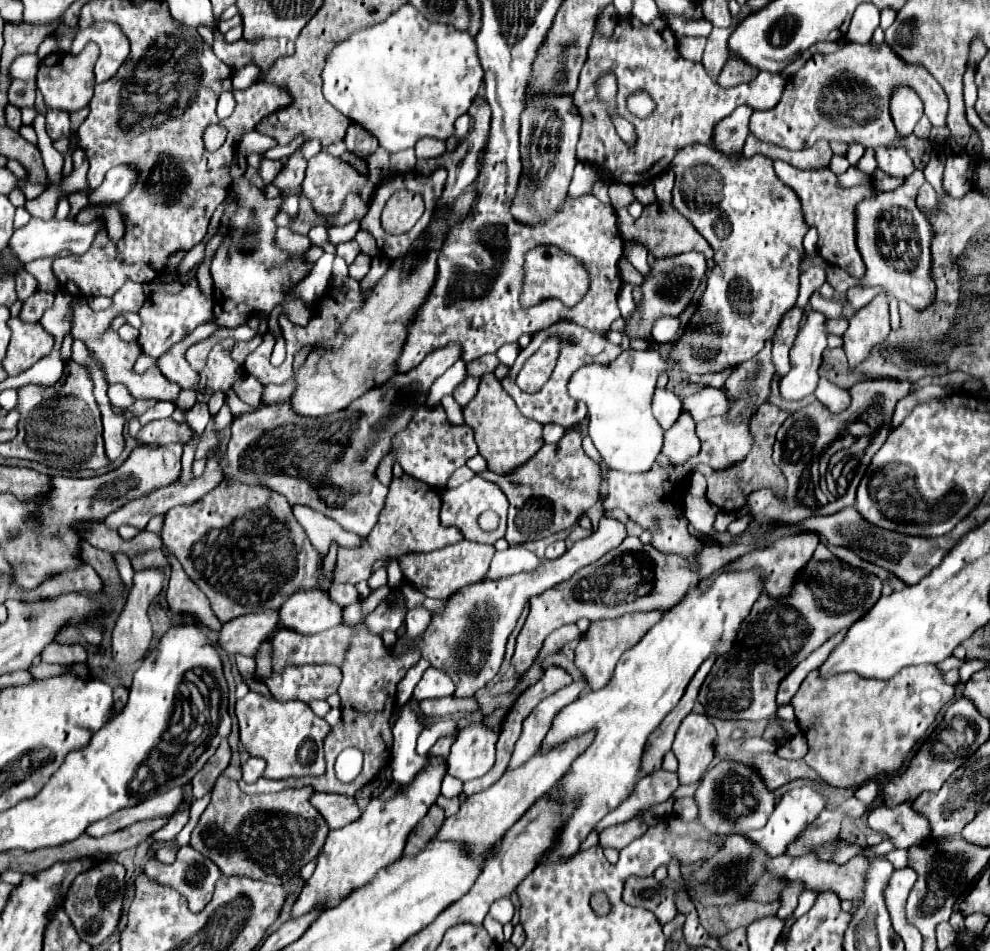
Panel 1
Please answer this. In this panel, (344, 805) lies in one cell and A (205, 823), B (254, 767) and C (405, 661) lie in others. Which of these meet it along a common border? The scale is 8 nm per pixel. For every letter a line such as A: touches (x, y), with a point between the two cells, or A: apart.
A: touches (318, 811)
B: apart
C: touches (340, 794)

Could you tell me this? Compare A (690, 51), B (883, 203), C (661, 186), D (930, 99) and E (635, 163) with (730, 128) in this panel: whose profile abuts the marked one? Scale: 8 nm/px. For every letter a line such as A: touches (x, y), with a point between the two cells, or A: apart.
A: apart
B: apart
C: apart
D: touches (747, 123)
E: touches (727, 116)

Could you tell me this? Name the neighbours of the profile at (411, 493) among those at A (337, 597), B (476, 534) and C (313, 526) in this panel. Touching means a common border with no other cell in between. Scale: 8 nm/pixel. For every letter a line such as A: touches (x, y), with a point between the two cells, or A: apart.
A: touches (345, 583)
B: touches (440, 521)
C: touches (351, 546)

